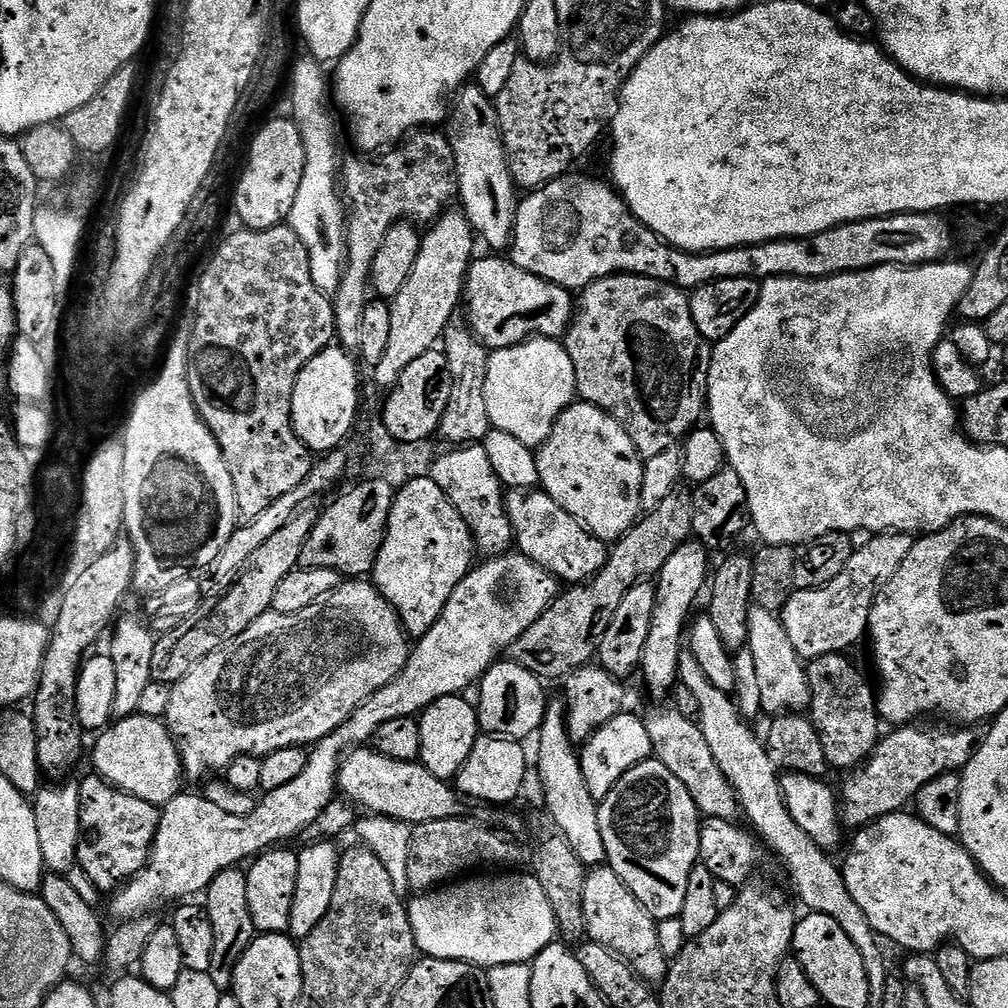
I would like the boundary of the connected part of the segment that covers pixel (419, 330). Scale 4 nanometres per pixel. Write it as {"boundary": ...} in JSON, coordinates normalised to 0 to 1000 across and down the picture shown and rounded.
{"boundary":[[[452,208],[441,209],[436,218],[428,223],[429,226],[417,239],[415,248],[415,260],[411,260],[411,268],[407,276],[403,276],[403,284],[395,288],[395,292],[388,295],[387,301],[387,336],[379,354],[379,359],[371,363],[373,377],[381,384],[381,387],[388,386],[389,382],[395,379],[399,367],[407,363],[407,359],[412,359],[414,355],[419,355],[419,351],[430,348],[438,340],[438,334],[444,328],[449,320],[448,313],[451,312],[452,306],[457,305],[458,295],[460,293],[460,275],[464,273],[464,265],[468,263],[473,235],[468,229],[468,221],[465,220],[459,209]]]}

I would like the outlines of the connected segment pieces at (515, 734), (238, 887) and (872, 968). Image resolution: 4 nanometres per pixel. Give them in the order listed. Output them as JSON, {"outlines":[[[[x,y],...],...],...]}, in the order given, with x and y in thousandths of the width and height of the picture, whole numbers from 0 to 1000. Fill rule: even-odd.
{"outlines":[[[[500,653],[476,672],[475,683],[474,709],[477,727],[517,736],[523,735],[523,730],[531,731],[535,727],[546,697],[546,691],[540,688],[541,676],[536,672],[514,661],[507,653]]],[[[237,860],[226,861],[216,866],[204,884],[200,893],[201,901],[206,904],[208,919],[212,919],[212,950],[208,950],[208,970],[212,970],[212,978],[220,982],[230,979],[232,964],[238,953],[238,947],[250,938],[256,926],[252,919],[252,911],[248,911],[248,894],[244,888],[245,868]]],[[[686,645],[675,648],[674,678],[685,685],[692,692],[692,717],[696,728],[700,728],[700,737],[708,747],[708,756],[720,768],[724,780],[730,786],[737,813],[742,813],[745,824],[778,856],[782,869],[786,872],[786,881],[790,889],[799,897],[802,905],[819,907],[819,911],[827,911],[835,923],[843,930],[843,935],[851,938],[851,946],[855,946],[855,958],[859,958],[859,970],[863,974],[863,986],[866,993],[872,994],[877,985],[879,974],[883,970],[881,956],[877,953],[877,944],[873,941],[874,930],[859,915],[859,907],[851,900],[851,895],[843,891],[843,883],[839,883],[839,875],[834,862],[824,853],[818,842],[813,841],[788,815],[784,804],[778,795],[778,785],[774,783],[775,767],[768,756],[764,756],[764,748],[759,735],[746,727],[747,719],[734,709],[730,695],[723,688],[712,685],[700,669],[696,669],[696,661],[692,661],[692,653]]]]}

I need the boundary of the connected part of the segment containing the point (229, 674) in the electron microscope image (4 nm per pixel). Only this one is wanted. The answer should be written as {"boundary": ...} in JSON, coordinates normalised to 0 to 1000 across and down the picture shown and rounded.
{"boundary":[[[349,573],[338,578],[336,583],[327,588],[324,597],[313,599],[304,605],[296,605],[296,609],[276,609],[269,605],[261,607],[238,632],[231,635],[229,639],[217,643],[212,649],[200,653],[200,657],[196,657],[196,661],[192,661],[192,665],[188,665],[188,669],[185,669],[175,679],[170,680],[168,687],[171,688],[167,690],[165,717],[168,726],[175,734],[176,742],[179,743],[179,757],[183,759],[184,771],[188,775],[189,773],[198,774],[201,770],[206,769],[209,771],[210,762],[224,764],[228,760],[228,756],[232,756],[237,750],[261,752],[267,750],[272,744],[302,742],[315,737],[319,732],[323,732],[323,728],[335,724],[335,720],[339,720],[339,716],[343,716],[343,712],[347,712],[347,708],[351,708],[351,704],[355,704],[355,700],[359,700],[359,696],[363,696],[368,690],[375,688],[375,685],[379,685],[379,681],[391,677],[391,673],[395,673],[395,669],[399,669],[405,656],[406,646],[407,632],[401,626],[400,619],[397,618],[397,610],[390,605],[387,597],[383,597],[383,593],[373,583],[372,578],[362,577],[357,573]]]}

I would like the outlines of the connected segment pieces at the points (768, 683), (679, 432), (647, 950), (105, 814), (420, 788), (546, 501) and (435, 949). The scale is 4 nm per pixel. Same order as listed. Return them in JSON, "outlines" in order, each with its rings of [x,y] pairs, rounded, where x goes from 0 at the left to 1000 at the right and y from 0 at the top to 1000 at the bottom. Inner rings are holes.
{"outlines":[[[[746,602],[742,606],[742,641],[748,649],[748,662],[752,664],[752,685],[756,685],[756,700],[763,711],[775,708],[794,708],[806,697],[799,656],[784,641],[775,612],[764,605]]],[[[622,272],[602,274],[596,278],[591,278],[574,291],[573,305],[570,307],[569,316],[563,324],[558,340],[561,347],[565,351],[565,359],[569,359],[572,394],[578,400],[593,403],[598,409],[608,413],[621,427],[621,431],[625,431],[633,450],[639,456],[650,456],[661,446],[672,443],[682,434],[683,430],[695,420],[702,399],[702,372],[704,371],[707,342],[699,333],[692,331],[692,323],[688,323],[688,312],[685,312],[685,294],[680,287],[671,286],[668,282],[662,282],[649,276]]],[[[602,859],[586,862],[579,873],[577,887],[577,907],[581,913],[581,929],[586,936],[596,937],[613,946],[642,976],[658,977],[663,968],[665,949],[657,946],[657,938],[653,936],[653,914],[625,887],[621,875],[609,867]]],[[[88,768],[84,774],[80,773],[78,780],[79,830],[77,831],[75,855],[100,887],[111,887],[133,872],[146,859],[147,850],[151,847],[151,837],[158,823],[160,803],[154,798],[133,792],[128,786],[122,786],[112,778],[106,778],[94,768]]],[[[358,740],[345,747],[337,759],[337,772],[335,775],[336,785],[342,795],[348,796],[354,803],[371,810],[382,810],[388,813],[398,813],[401,817],[412,819],[423,815],[435,815],[442,812],[456,810],[457,791],[451,781],[445,775],[438,772],[431,772],[427,764],[414,756],[391,756],[391,752],[383,752],[378,746],[365,740]]],[[[508,486],[503,489],[502,499],[504,501],[504,513],[508,523],[508,534],[516,551],[526,554],[526,558],[533,560],[538,565],[552,572],[553,576],[561,580],[570,581],[587,574],[598,565],[603,558],[604,541],[594,536],[592,532],[586,532],[578,522],[575,521],[550,494],[546,494],[539,486]]],[[[476,867],[410,888],[410,893],[406,892],[403,900],[414,941],[421,948],[436,952],[457,952],[481,962],[499,956],[523,956],[531,952],[535,944],[542,942],[542,938],[553,932],[550,899],[546,899],[546,891],[542,891],[542,883],[538,883],[538,875],[534,875],[532,868],[500,868],[504,867]]]]}

